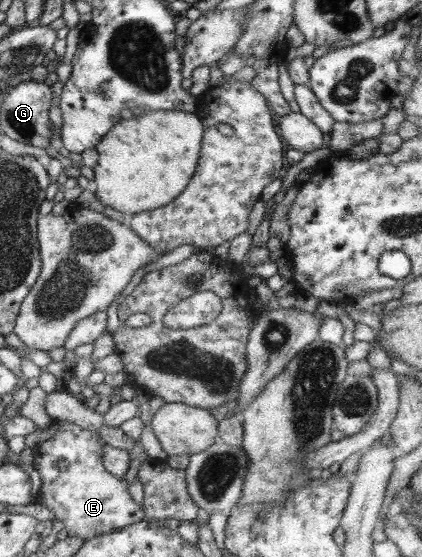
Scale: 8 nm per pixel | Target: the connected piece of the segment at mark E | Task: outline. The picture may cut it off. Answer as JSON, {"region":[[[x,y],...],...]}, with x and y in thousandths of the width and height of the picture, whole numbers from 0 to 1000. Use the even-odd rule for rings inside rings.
{"region":[[[154,752],[128,754],[121,765],[137,770],[128,781],[76,804],[78,835],[100,860],[95,896],[88,901],[128,921],[133,934],[152,941],[164,962],[180,962],[206,971],[227,962],[258,959],[270,952],[291,952],[296,946],[341,934],[344,917],[334,905],[325,905],[310,894],[301,880],[303,867],[284,855],[268,853],[246,837],[244,803],[254,795],[246,795],[244,783]]]}

